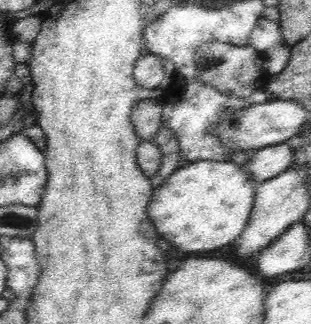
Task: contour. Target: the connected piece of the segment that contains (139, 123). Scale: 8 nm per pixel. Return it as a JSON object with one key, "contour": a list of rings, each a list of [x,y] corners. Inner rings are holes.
{"contour":[[[138,100],[132,108],[131,121],[138,138],[151,140],[158,128],[162,126],[162,110],[164,104],[159,100]]]}

